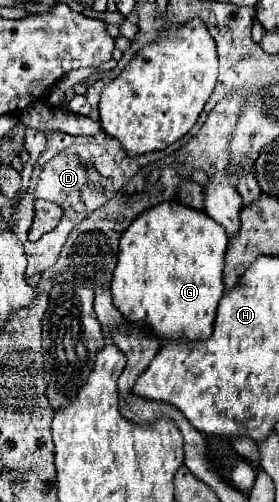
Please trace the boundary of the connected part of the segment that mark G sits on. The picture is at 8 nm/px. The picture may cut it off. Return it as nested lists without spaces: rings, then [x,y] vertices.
[[[177,200],[157,204],[149,212],[141,212],[133,224],[121,234],[117,266],[113,270],[111,294],[115,308],[133,322],[149,326],[155,336],[171,340],[199,340],[209,338],[217,304],[225,292],[223,286],[223,254],[227,250],[229,236],[213,218],[203,210],[189,208]]]

